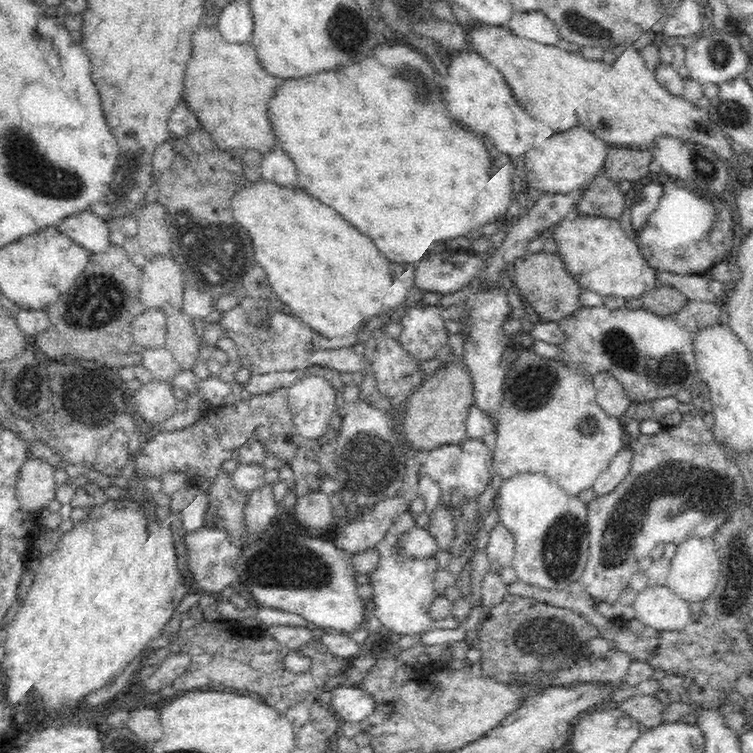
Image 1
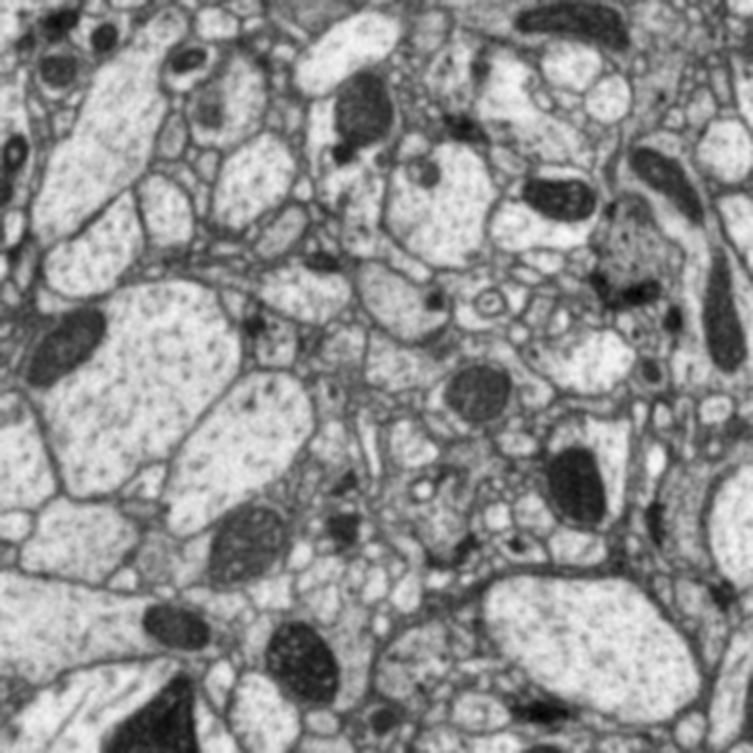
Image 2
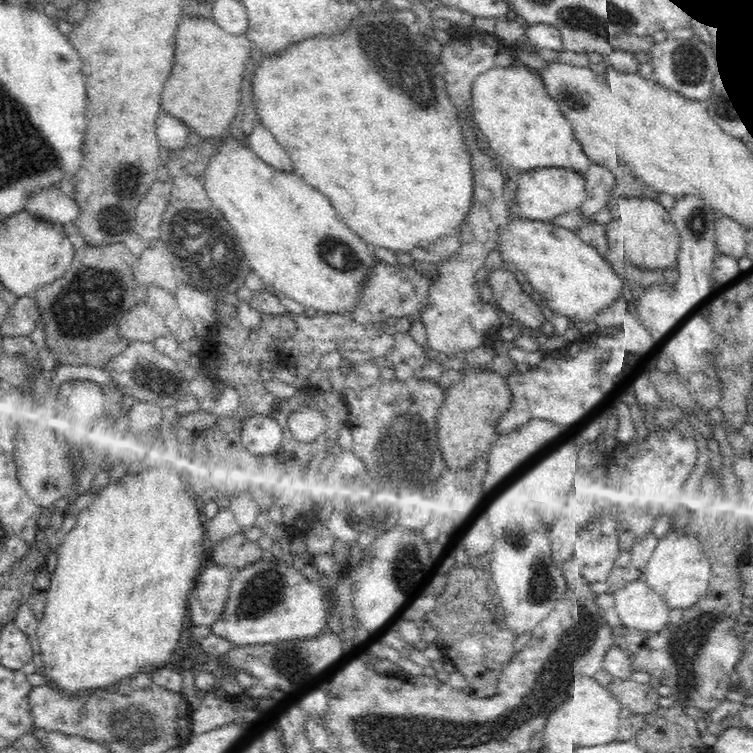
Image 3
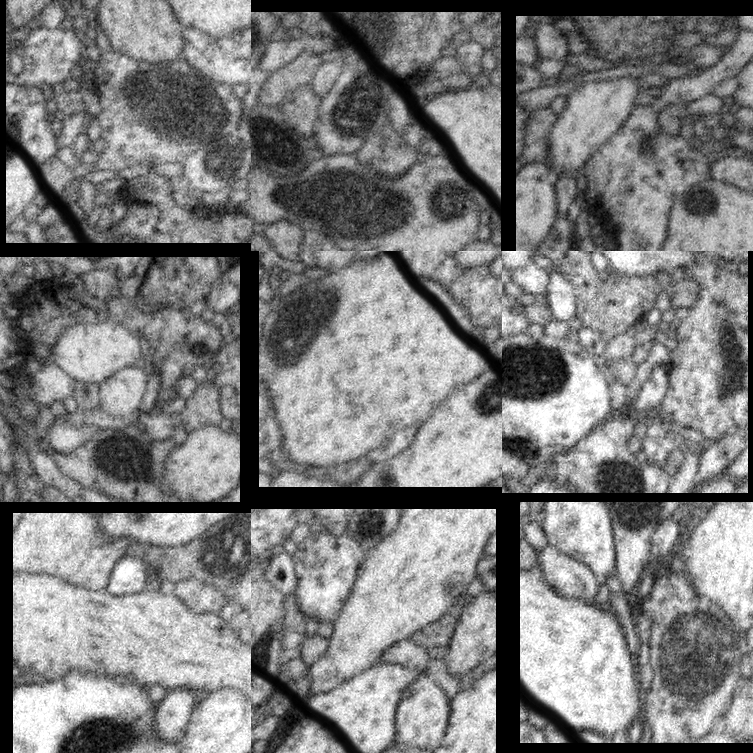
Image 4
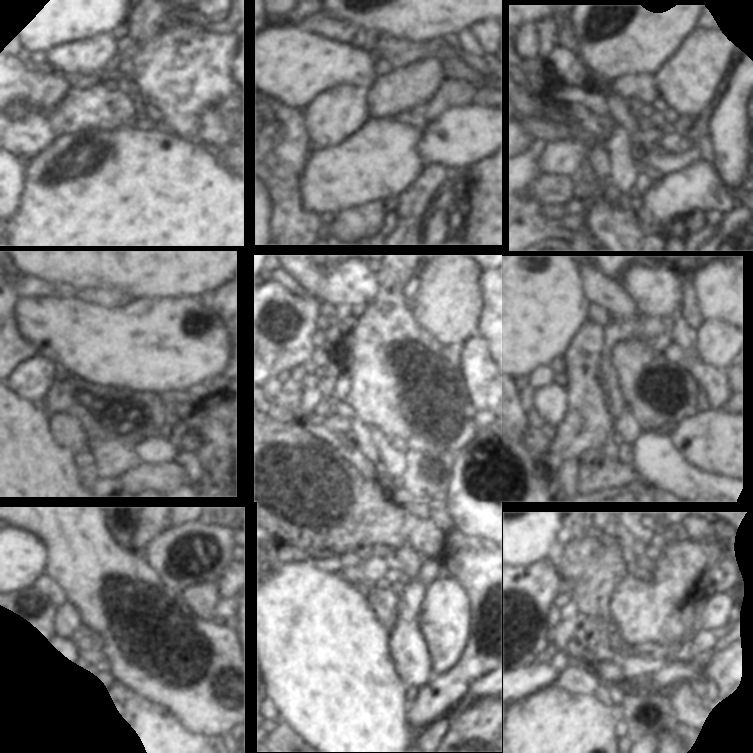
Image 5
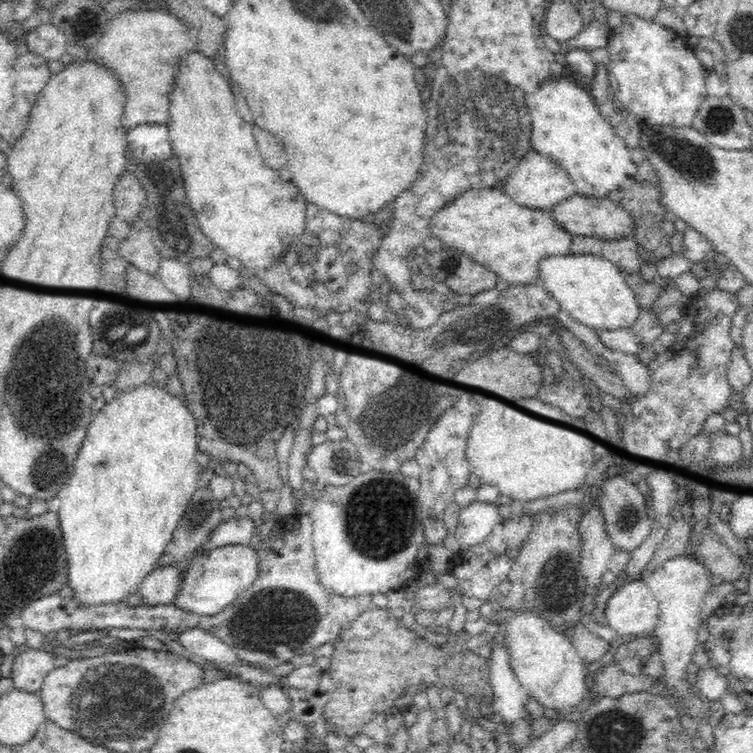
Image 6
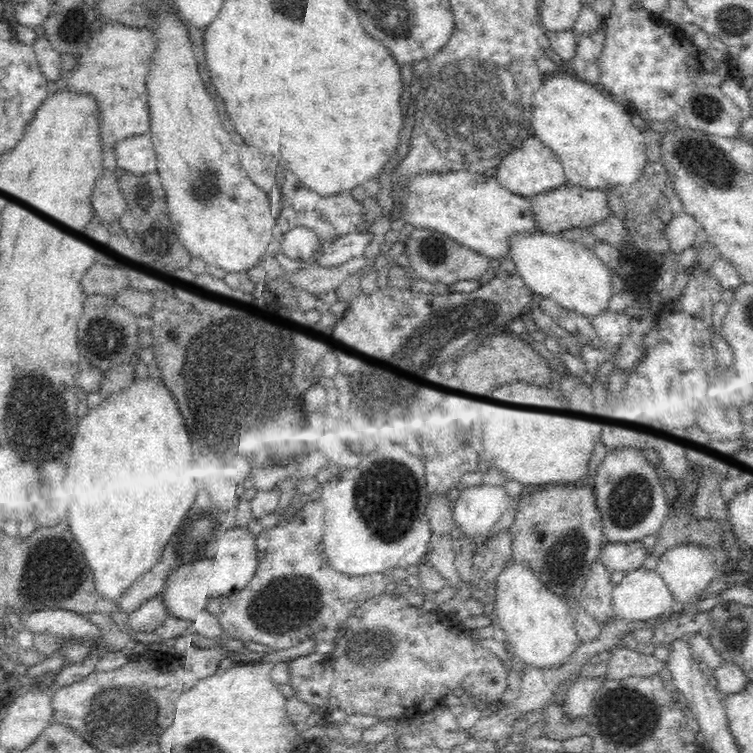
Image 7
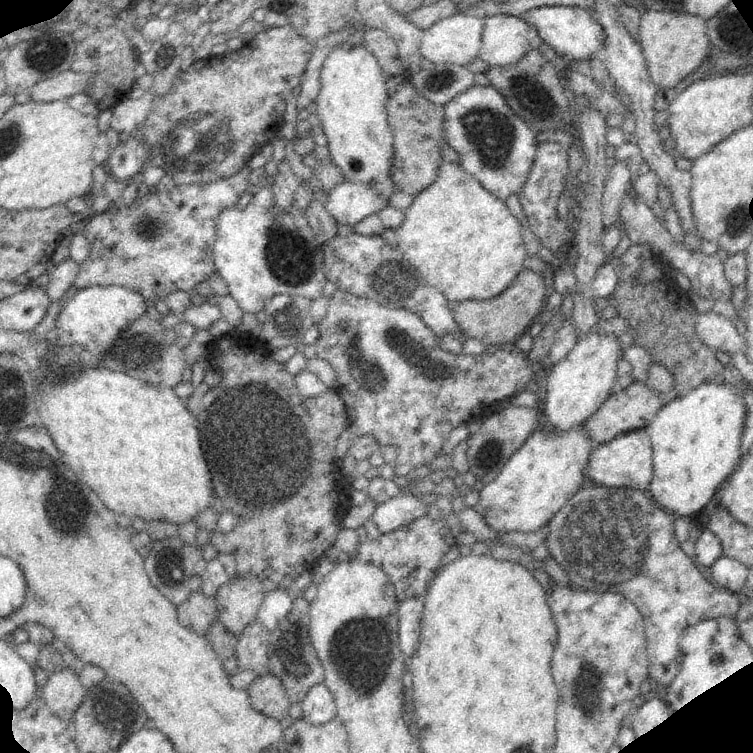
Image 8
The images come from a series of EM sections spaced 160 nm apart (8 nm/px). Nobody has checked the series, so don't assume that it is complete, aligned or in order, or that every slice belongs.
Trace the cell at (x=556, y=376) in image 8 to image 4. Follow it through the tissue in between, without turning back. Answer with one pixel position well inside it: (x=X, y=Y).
(x=596, y=111)

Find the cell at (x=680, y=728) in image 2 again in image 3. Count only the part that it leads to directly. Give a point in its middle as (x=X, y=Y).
(x=138, y=728)

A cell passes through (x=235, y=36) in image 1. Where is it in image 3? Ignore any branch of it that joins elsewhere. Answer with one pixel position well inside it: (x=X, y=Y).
(x=228, y=12)

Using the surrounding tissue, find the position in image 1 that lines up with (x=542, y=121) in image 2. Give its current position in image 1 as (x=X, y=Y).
(x=635, y=541)

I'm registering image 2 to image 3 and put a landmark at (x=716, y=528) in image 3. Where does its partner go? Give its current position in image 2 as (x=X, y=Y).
(x=533, y=29)

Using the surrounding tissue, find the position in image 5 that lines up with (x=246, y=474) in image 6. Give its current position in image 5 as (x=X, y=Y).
(x=378, y=545)

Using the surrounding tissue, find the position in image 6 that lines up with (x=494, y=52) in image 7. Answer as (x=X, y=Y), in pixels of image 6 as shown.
(x=500, y=61)

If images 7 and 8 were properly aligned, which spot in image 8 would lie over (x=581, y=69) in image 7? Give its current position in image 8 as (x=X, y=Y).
(x=716, y=512)

